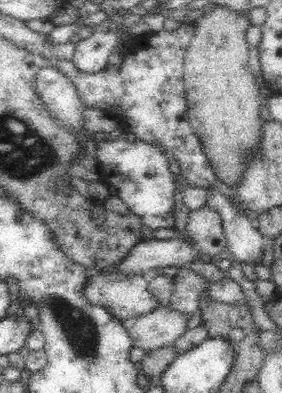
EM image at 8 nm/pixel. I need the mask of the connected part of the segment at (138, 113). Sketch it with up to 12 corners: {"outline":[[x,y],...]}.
{"outline":[[196,31],[135,36],[117,71],[52,66],[85,108],[160,145],[187,184],[216,185],[188,121],[183,62]]}

